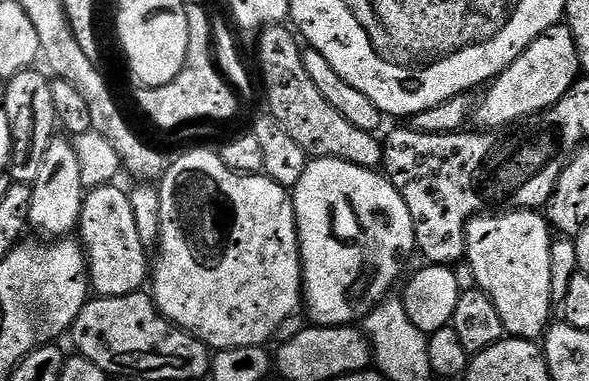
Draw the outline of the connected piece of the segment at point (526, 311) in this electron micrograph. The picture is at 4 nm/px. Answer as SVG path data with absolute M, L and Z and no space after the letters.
M510 209L505 213L483 213L471 219L466 226L466 257L470 271L474 274L477 290L482 291L496 305L500 313L503 332L516 339L541 340L551 326L552 308L552 261L550 245L552 228L545 218L534 209Z

